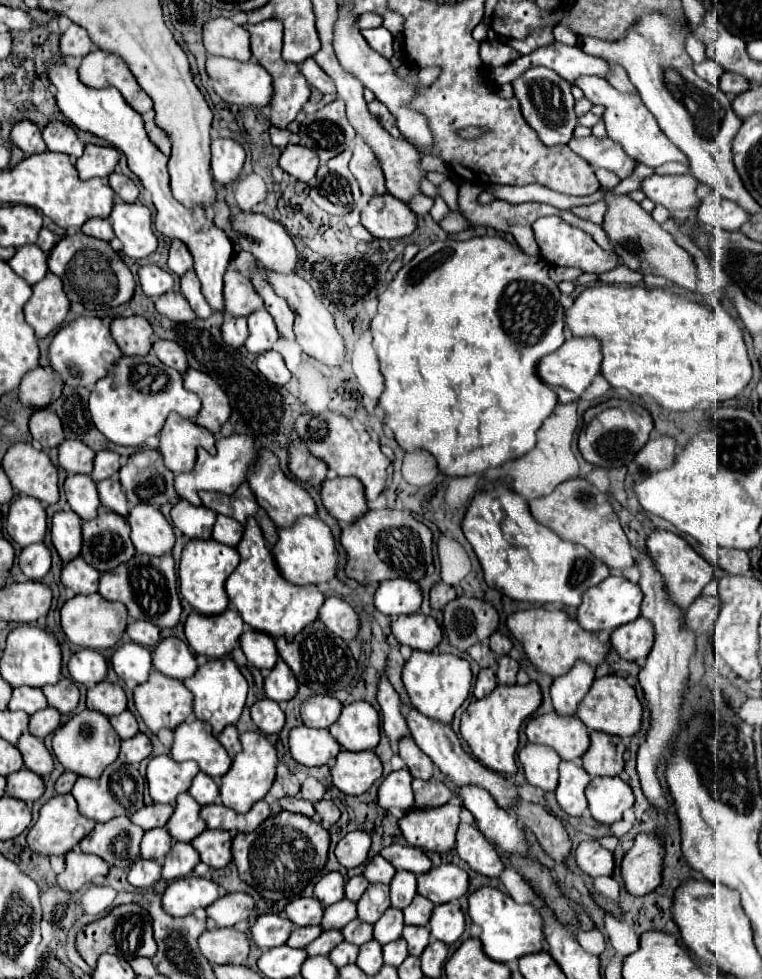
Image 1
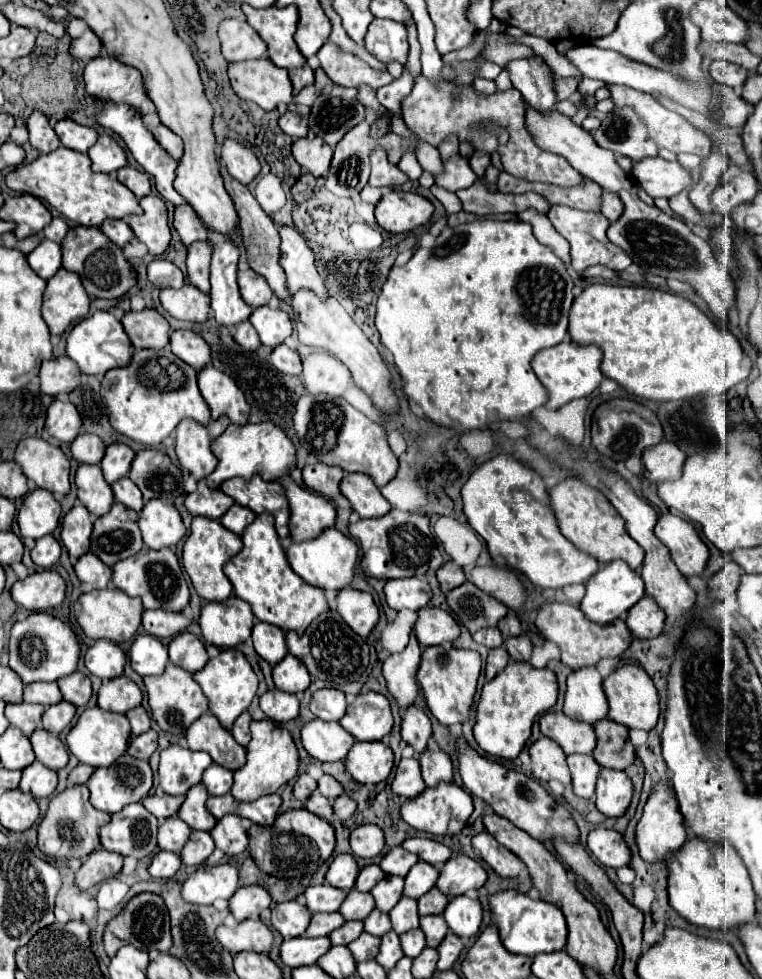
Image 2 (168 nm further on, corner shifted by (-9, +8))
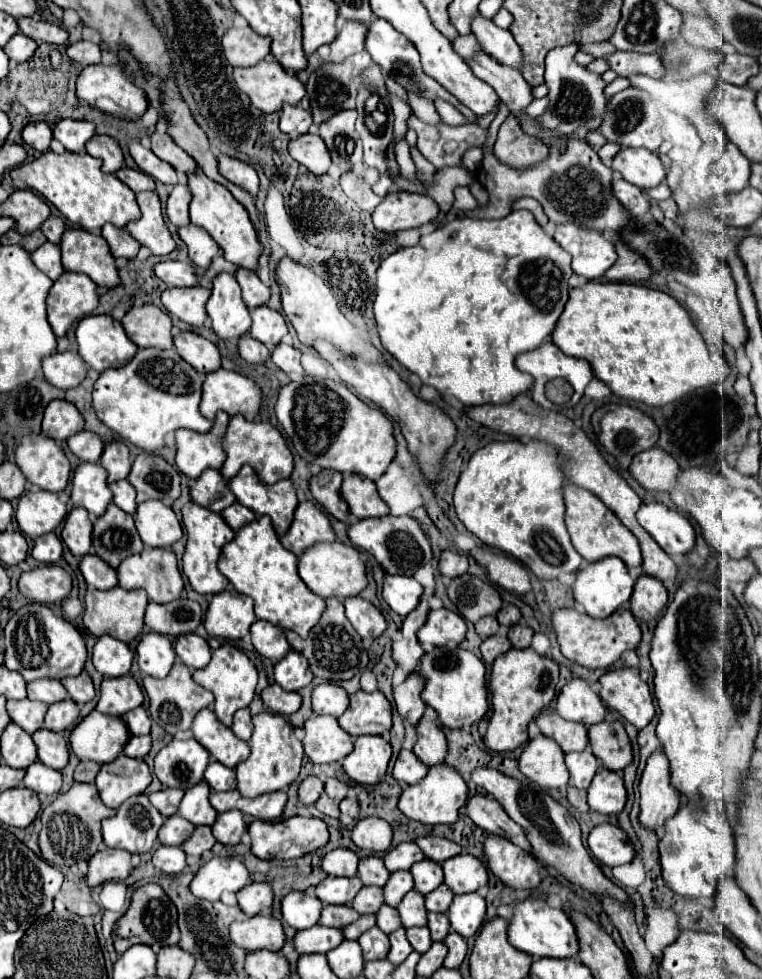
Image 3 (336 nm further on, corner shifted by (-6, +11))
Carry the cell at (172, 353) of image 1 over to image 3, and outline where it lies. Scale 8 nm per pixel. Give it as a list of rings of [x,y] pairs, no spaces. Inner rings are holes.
[[[181,331],[179,335],[175,335],[173,345],[177,353],[185,361],[189,361],[189,365],[195,367],[199,373],[209,373],[221,367],[219,349],[211,341],[193,331]]]

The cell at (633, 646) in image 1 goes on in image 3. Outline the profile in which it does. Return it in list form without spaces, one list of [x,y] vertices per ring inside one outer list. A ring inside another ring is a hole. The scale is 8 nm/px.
[[[639,577],[631,595],[629,609],[635,619],[651,621],[661,615],[667,605],[667,589],[653,577]]]

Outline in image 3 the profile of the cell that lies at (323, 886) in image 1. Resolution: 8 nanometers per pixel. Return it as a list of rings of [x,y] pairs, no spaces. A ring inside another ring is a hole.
[[[335,849],[323,857],[323,871],[329,877],[353,877],[357,875],[359,857],[351,849]]]

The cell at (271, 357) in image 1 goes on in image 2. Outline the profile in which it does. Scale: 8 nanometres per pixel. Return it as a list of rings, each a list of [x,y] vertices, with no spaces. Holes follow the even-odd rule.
[[[280,344],[272,350],[270,356],[272,364],[276,366],[276,370],[280,370],[282,374],[290,374],[290,376],[298,376],[302,374],[302,364],[300,364],[300,356],[296,350],[290,350],[286,344]]]

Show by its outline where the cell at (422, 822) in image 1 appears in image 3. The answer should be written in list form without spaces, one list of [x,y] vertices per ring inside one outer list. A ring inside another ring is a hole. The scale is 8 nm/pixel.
[[[441,763],[435,767],[429,767],[427,777],[417,783],[407,787],[401,793],[399,799],[399,809],[405,817],[425,823],[425,825],[439,825],[439,823],[455,823],[459,819],[459,809],[467,803],[467,785],[463,781],[463,777],[449,765]]]

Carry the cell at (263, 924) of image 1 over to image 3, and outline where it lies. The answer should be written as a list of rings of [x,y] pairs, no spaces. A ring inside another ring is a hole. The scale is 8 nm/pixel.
[[[289,893],[281,901],[281,915],[283,921],[289,923],[293,929],[309,929],[319,921],[321,901],[309,893]]]

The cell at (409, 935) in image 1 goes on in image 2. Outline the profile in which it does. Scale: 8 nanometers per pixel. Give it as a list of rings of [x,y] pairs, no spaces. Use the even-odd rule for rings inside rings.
[[[422,916],[420,918],[420,928],[424,930],[426,942],[432,948],[440,946],[440,942],[444,940],[444,936],[448,934],[448,924],[446,924],[444,916]]]

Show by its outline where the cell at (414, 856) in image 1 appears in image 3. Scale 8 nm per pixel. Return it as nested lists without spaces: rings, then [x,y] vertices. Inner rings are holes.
[[[421,837],[415,843],[421,847],[421,851],[427,859],[437,861],[437,863],[443,863],[445,859],[461,853],[461,847],[457,843],[443,839],[443,837]]]

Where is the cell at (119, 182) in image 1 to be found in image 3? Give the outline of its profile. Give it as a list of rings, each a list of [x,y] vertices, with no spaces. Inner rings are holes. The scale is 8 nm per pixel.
[[[121,167],[117,173],[115,173],[133,193],[139,193],[139,191],[155,191],[155,181],[139,171],[139,169],[129,169],[129,167]]]

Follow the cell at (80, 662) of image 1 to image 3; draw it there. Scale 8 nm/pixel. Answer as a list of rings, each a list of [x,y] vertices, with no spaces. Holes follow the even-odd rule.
[[[103,635],[97,639],[97,643],[93,647],[91,661],[103,677],[121,677],[121,675],[129,673],[133,653],[123,641]]]

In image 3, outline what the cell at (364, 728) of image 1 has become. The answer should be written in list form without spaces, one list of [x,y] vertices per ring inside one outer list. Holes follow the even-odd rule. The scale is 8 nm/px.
[[[357,691],[349,695],[351,705],[339,717],[341,729],[349,735],[387,735],[391,729],[391,703],[381,691]]]

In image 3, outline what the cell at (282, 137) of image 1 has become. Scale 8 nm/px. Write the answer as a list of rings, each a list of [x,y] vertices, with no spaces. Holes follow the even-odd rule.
[[[285,105],[281,111],[281,131],[287,133],[291,139],[299,137],[299,135],[305,135],[311,127],[311,113],[301,109],[301,107],[293,107],[293,105]]]

